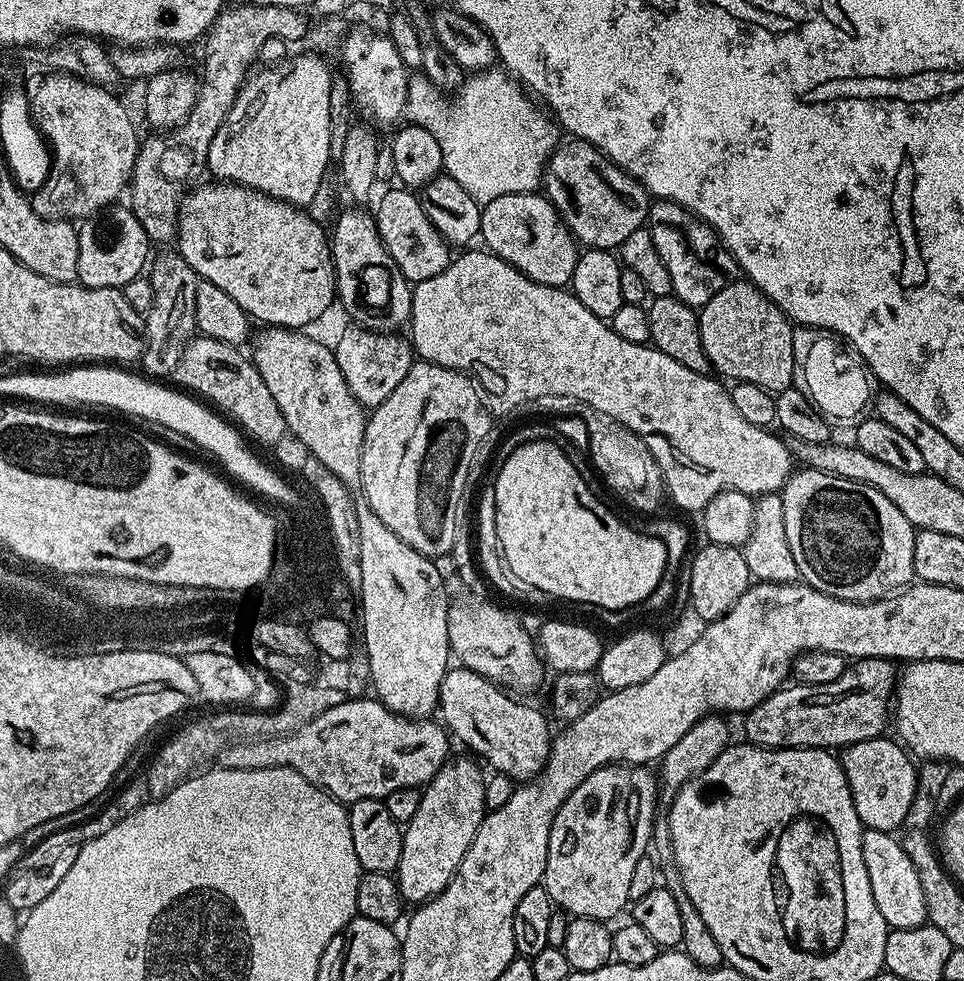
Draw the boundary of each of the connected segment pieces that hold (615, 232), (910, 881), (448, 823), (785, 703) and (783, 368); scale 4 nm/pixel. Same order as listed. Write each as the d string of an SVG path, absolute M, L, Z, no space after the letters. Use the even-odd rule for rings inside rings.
M575 138L567 142L557 146L544 165L543 191L577 243L586 248L617 249L634 230L645 225L649 194L629 172L623 172L590 142Z
M864 828L862 862L866 862L866 875L870 878L870 894L874 894L874 903L878 905L882 918L886 918L889 929L917 928L927 921L928 911L922 882L918 882L918 870L914 870L910 854L902 850L899 839L893 833Z
M452 758L442 765L436 777L421 791L414 818L403 825L402 858L394 877L402 900L409 905L425 904L446 887L450 878L454 878L466 850L470 850L470 842L474 842L478 826L484 821L486 776L480 773L481 765L472 760Z
M866 658L849 663L844 673L826 686L806 686L793 683L792 688L781 686L758 706L754 706L743 717L744 732L749 741L762 748L823 748L843 750L863 740L874 740L890 724L890 709L894 704L894 693L898 679L898 668L893 661L882 658Z
M744 278L729 281L699 309L698 315L700 337L708 363L721 372L721 377L726 376L732 382L752 382L773 394L793 385L794 326L788 316L751 281Z

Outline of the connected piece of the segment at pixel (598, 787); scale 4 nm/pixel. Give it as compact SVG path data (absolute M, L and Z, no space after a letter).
M608 764L604 768L594 770L594 774L590 774L584 779L575 790L570 794L570 798L566 798L566 802L562 802L562 806L558 810L558 814L554 818L554 826L550 826L550 846L546 850L546 870L542 887L546 890L546 894L550 894L553 905L561 913L567 914L569 917L585 916L586 918L594 918L609 922L615 915L625 911L630 904L630 878L634 874L634 866L638 866L638 862L649 851L650 845L653 843L652 825L658 819L658 776L651 767L633 766L630 764Z

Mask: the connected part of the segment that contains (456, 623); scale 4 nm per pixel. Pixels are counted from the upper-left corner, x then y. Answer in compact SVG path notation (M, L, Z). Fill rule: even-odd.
M468 600L464 605L453 603L448 609L448 646L463 667L477 672L493 684L512 688L536 688L544 680L546 665L542 659L537 641L524 629L524 624L512 612L491 604L488 600Z

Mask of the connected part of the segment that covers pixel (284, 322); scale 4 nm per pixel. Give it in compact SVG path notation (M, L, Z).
M227 182L211 183L201 183L185 192L177 214L175 239L180 242L180 257L196 271L199 279L214 282L253 321L261 320L261 325L274 328L305 329L328 306L337 303L332 249L320 222L303 207L275 200L253 188Z

